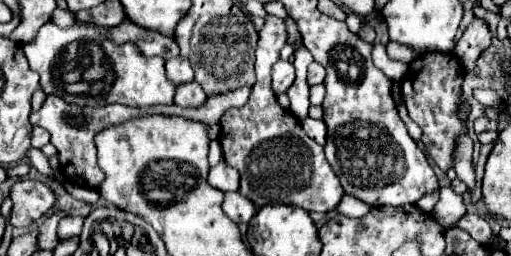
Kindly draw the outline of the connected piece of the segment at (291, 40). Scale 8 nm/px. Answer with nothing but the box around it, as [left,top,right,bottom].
[285,16,303,50]

